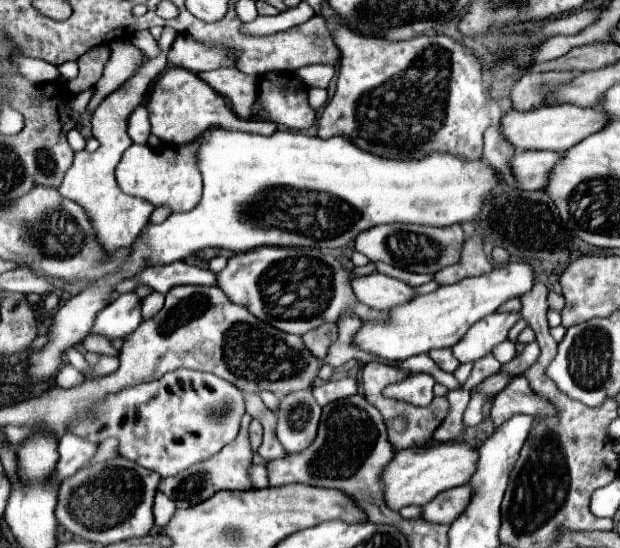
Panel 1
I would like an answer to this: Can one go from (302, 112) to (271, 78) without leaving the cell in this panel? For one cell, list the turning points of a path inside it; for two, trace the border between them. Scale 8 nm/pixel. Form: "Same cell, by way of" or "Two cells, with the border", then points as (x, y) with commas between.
Same cell, by way of (289, 115)

